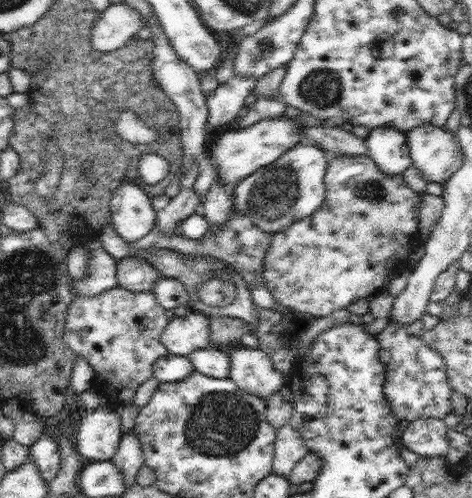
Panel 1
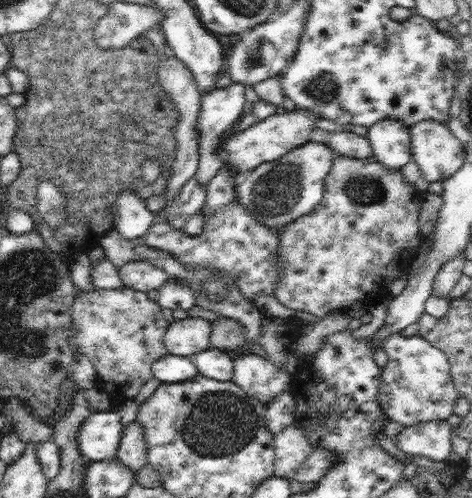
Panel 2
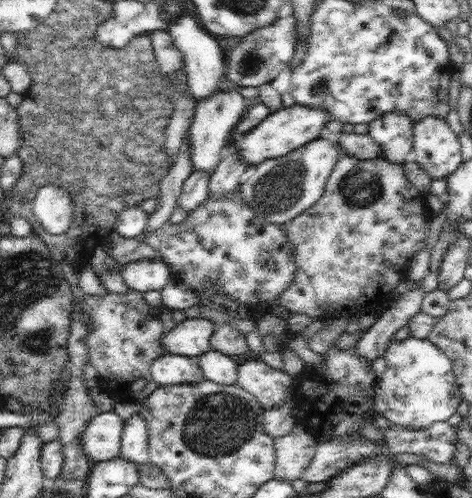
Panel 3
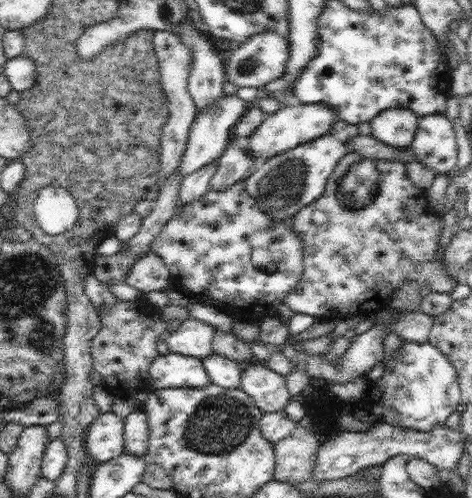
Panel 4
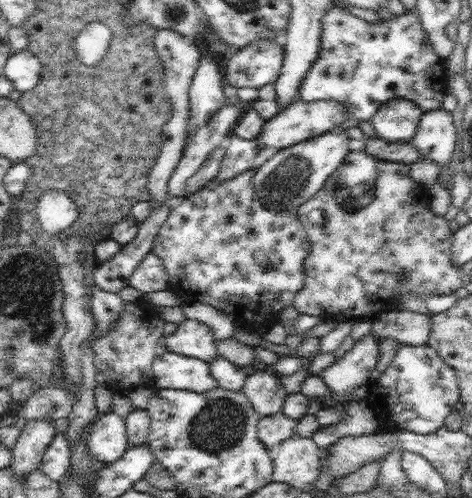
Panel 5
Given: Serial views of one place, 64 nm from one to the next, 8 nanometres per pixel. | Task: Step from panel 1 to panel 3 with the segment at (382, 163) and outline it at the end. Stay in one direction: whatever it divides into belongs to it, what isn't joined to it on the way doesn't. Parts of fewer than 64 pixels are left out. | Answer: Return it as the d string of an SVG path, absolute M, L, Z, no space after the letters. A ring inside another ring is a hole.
M385 114L377 120L371 120L367 136L377 146L377 158L385 164L405 164L403 158L413 148L413 120L399 114Z

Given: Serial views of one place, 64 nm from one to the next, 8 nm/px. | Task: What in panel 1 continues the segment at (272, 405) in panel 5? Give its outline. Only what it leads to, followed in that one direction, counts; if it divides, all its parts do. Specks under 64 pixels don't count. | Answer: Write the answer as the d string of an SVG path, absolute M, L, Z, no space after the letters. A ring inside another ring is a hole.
M239 346L229 354L229 378L237 388L267 400L271 394L287 386L287 378L273 368L273 360L261 348Z

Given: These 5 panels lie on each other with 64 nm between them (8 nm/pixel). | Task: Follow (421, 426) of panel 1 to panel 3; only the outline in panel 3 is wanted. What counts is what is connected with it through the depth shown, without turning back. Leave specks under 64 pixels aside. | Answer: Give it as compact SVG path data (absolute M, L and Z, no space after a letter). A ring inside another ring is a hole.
M433 422L431 426L425 428L403 428L403 426L395 426L389 432L383 432L385 440L387 440L387 448L377 446L369 440L343 440L343 442L317 442L317 450L309 462L309 466L303 470L301 480L303 482L325 482L331 480L335 474L339 474L343 468L349 468L351 464L355 464L359 458L369 456L369 454L401 454L401 452L409 452L409 454L425 454L431 462L451 462L453 460L453 452L455 452L455 428L449 422Z

